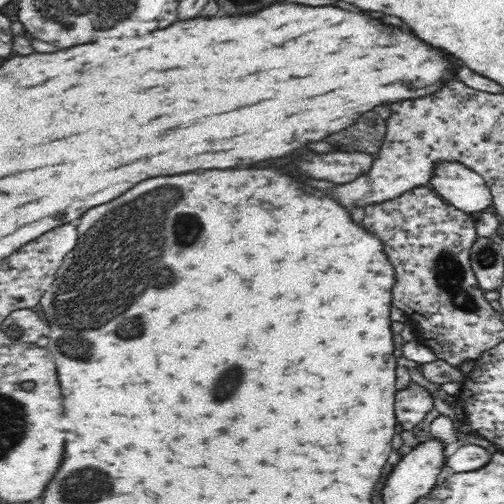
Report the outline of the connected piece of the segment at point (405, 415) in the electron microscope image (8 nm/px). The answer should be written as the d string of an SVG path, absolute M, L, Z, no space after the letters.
M410 382L408 386L402 390L398 390L395 396L396 400L396 420L400 423L403 430L412 430L432 408L433 399L432 395L424 387L416 384L415 382Z

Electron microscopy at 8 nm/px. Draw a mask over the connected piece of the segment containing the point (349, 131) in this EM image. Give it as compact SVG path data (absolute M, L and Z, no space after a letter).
M376 112L362 114L354 126L330 134L326 138L338 150L362 151L373 156L382 146L386 132L386 122Z

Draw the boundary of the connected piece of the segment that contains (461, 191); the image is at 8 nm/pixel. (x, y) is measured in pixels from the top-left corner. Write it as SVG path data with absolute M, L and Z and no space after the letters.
M444 161L433 168L432 190L464 213L481 213L492 206L493 196L486 181L460 162Z

